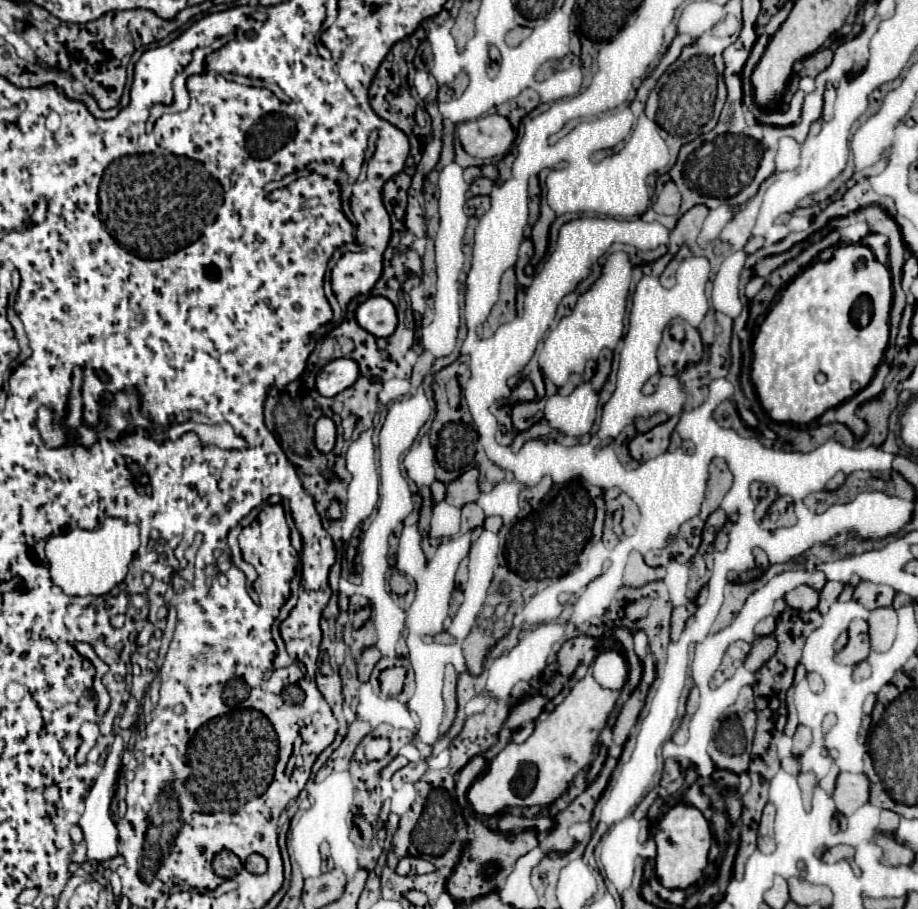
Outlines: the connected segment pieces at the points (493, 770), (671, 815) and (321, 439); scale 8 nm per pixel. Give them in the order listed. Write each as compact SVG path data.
M589 671L585 675L585 679L581 679L571 689L571 693L565 697L565 701L561 705L557 705L553 713L547 715L545 721L537 721L535 723L533 735L523 745L509 743L491 761L489 769L485 771L485 775L479 777L473 783L473 787L467 793L467 799L473 805L475 813L477 815L499 815L499 813L503 813L503 811L507 811L511 807L535 807L535 805L543 811L555 799L559 799L569 789L569 785L573 783L575 775L589 765L591 751L593 751L593 747L595 747L595 743L599 739L599 733L605 729L607 719L609 719L609 715L611 715L617 699L619 699L619 693L617 691L611 691L611 689L599 687L597 681L591 677L591 671Z
M675 805L667 811L667 815L659 821L657 825L659 833L655 833L655 843L657 843L657 857L655 857L655 875L659 879L659 883L667 889L687 889L691 885L697 883L697 879L701 877L703 869L707 867L707 853L711 847L711 827L707 823L707 819L701 815L699 809L695 807L687 807L687 805Z
M319 417L317 425L315 425L315 445L319 447L319 451L329 453L335 445L335 437L337 437L337 427L335 427L333 419Z

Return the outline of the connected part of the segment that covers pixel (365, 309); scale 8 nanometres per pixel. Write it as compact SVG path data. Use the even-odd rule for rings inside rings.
M371 295L367 301L359 305L357 321L365 331L371 331L379 337L387 337L393 335L397 327L397 311L387 297Z

